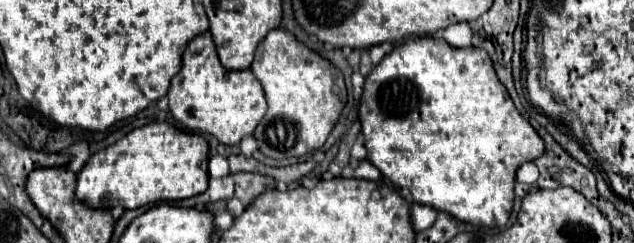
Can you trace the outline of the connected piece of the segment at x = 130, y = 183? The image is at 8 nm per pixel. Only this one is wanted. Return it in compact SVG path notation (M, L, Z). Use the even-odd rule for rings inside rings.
M168 122L146 124L116 144L98 150L78 172L76 198L94 208L122 206L134 210L158 202L186 200L208 188L208 144L204 138L182 132Z

